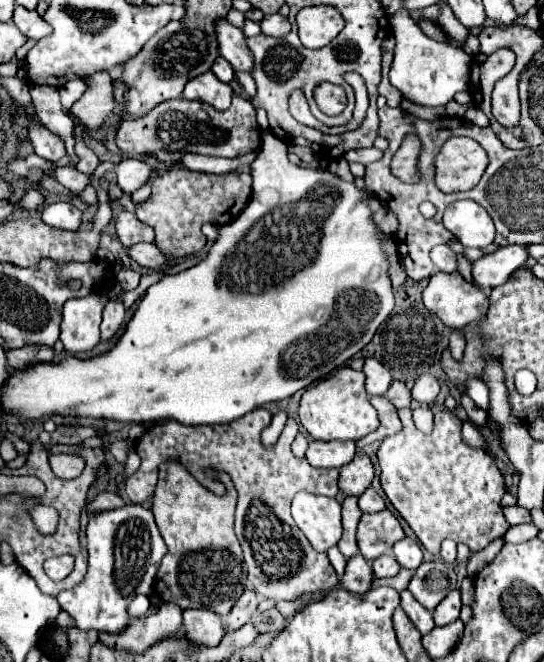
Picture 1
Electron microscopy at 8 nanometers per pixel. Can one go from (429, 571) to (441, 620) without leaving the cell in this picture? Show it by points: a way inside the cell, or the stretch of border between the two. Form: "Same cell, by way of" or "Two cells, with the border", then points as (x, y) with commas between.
Two cells, with the border (433, 613), (438, 604), (450, 592), (458, 589)

